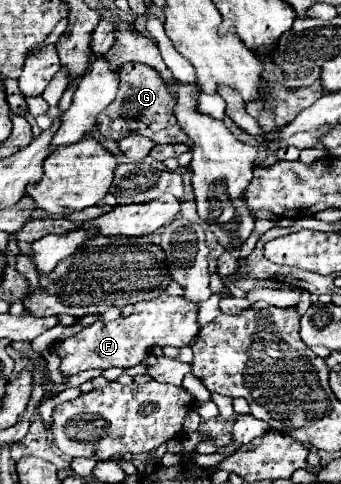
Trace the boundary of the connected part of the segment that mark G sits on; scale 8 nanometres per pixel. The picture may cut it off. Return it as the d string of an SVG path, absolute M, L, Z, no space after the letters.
M126 63L120 71L120 89L118 99L124 101L124 137L130 133L140 133L154 143L188 143L184 139L184 131L180 131L174 107L176 107L176 95L172 95L172 87L164 85L160 75L142 63Z

